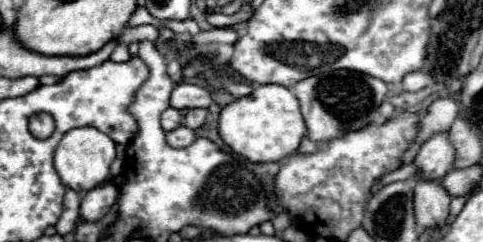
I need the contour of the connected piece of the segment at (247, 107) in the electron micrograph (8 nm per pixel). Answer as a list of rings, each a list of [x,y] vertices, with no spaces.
[[[258,85],[252,95],[236,99],[220,111],[218,133],[236,155],[250,163],[268,163],[282,161],[298,151],[298,145],[306,135],[306,123],[298,99],[290,89],[282,85]]]

